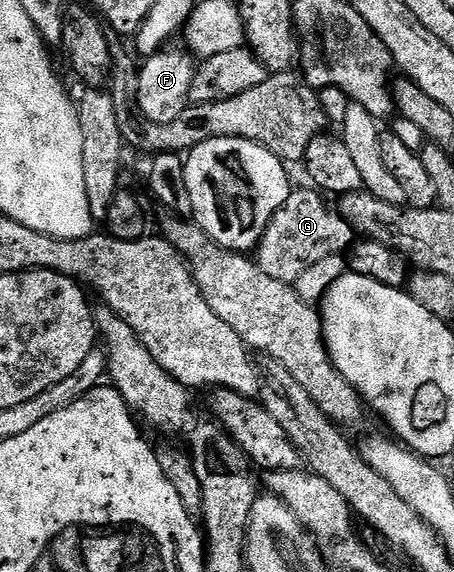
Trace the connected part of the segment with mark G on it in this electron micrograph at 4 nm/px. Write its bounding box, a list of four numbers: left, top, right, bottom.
[258,187,358,283]

